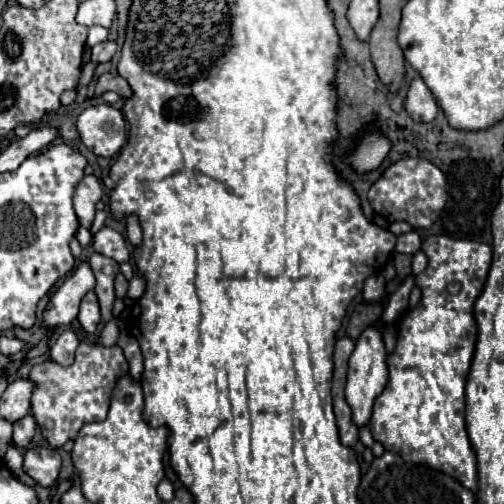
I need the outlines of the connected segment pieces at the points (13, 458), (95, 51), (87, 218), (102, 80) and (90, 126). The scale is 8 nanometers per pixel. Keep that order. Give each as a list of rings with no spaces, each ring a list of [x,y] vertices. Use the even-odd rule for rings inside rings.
[[[11,446],[5,454],[5,464],[11,468],[11,472],[17,476],[17,480],[21,480],[23,484],[27,486],[35,486],[35,480],[31,476],[27,476],[23,470],[21,470],[21,464],[23,464],[23,456],[19,454],[19,450],[15,446]]]
[[[109,40],[101,42],[101,44],[91,48],[91,62],[95,62],[95,64],[109,62],[115,52],[117,52],[117,44],[115,42],[109,42]]]
[[[85,176],[81,180],[81,184],[77,186],[73,204],[75,204],[75,212],[77,212],[77,218],[83,228],[91,226],[91,222],[95,218],[95,204],[101,200],[101,196],[103,196],[103,190],[95,176]]]
[[[109,72],[103,74],[103,76],[99,76],[97,86],[95,86],[95,96],[103,94],[103,92],[107,92],[107,90],[117,92],[121,98],[129,98],[129,96],[131,96],[131,88],[129,88],[129,84],[125,82],[125,78],[115,76],[115,74],[109,74]]]
[[[109,104],[85,108],[77,118],[77,130],[83,144],[97,156],[111,158],[125,144],[123,114]]]

